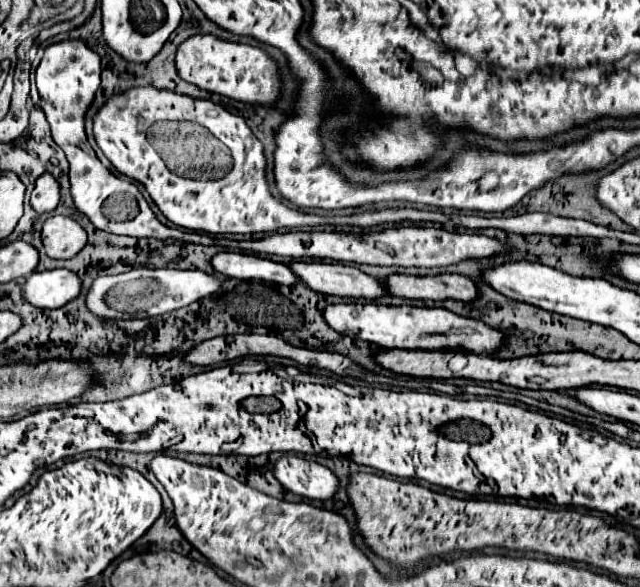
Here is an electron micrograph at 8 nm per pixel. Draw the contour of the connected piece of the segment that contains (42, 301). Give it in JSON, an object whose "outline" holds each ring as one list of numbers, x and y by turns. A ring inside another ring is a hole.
{"outline":[[58,268,34,272,24,286,24,298,36,308,60,308,74,300,82,290,82,280,76,272]]}

